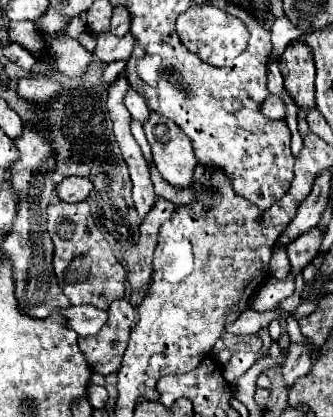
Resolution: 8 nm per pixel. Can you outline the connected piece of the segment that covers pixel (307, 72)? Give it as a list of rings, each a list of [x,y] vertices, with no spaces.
[[[292,41],[280,57],[280,71],[284,75],[284,87],[294,97],[298,107],[314,107],[314,75],[312,49],[304,41]]]

